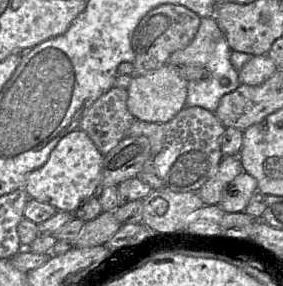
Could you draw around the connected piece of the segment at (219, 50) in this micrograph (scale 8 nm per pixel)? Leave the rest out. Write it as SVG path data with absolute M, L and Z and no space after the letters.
M201 18L199 29L192 42L185 49L172 53L168 60L168 63L173 66L198 65L205 67L210 72L207 79L188 82L185 107L198 106L215 113L221 98L241 85L238 71L230 61L231 52L232 50L225 35L219 28L215 18Z

